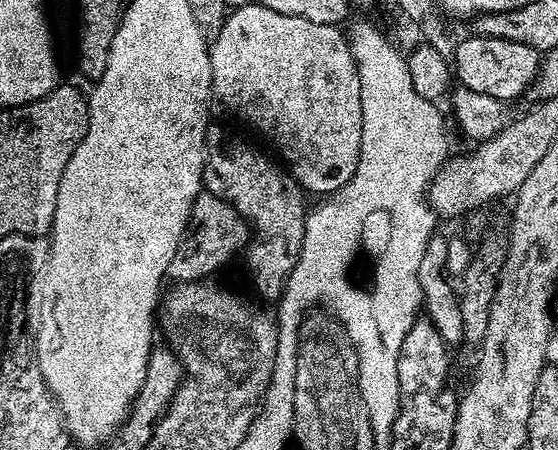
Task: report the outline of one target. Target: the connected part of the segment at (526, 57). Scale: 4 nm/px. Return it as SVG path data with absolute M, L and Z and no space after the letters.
M472 37L456 43L451 59L455 67L456 81L471 88L471 92L483 92L486 96L495 96L506 104L512 103L512 98L517 98L520 94L522 97L537 78L537 70L542 60L539 51L527 44L515 44L515 40Z

